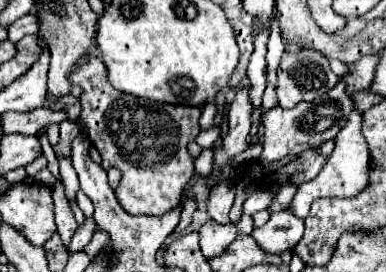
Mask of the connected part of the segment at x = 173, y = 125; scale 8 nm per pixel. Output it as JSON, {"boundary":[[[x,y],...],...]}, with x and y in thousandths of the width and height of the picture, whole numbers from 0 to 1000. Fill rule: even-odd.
{"boundary":[[[220,202],[220,232],[210,232],[184,276],[184,313],[205,313],[215,327],[205,371],[210,371],[210,445],[225,467],[225,511],[256,548],[267,599],[267,621],[303,614],[319,636],[319,658],[308,688],[298,695],[298,717],[308,724],[308,746],[324,761],[334,790],[386,790],[386,798],[417,798],[438,776],[448,776],[464,754],[469,695],[500,643],[500,585],[484,555],[490,518],[510,504],[521,482],[516,467],[516,393],[490,386],[443,386],[443,379],[402,379],[381,364],[355,364],[345,349],[329,349],[319,335],[303,335],[277,298],[277,254],[256,210]]]}

